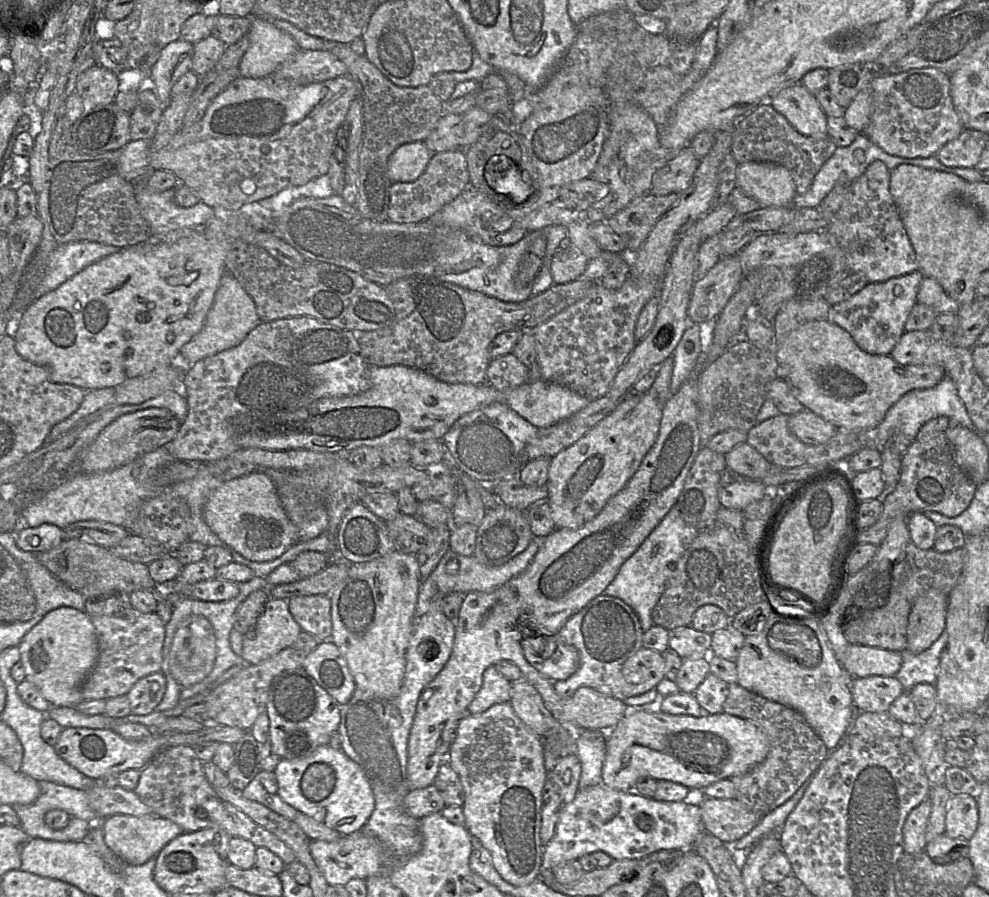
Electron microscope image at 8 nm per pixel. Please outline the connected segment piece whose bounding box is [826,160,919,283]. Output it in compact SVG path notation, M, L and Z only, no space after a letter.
M873 161L867 166L865 172L850 184L841 207L834 214L826 230L834 235L844 247L849 270L862 274L871 283L886 281L919 269L916 253L890 194L889 183L890 170L882 161Z

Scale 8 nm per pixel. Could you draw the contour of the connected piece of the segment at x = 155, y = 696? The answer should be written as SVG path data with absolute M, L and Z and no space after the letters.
M162 671L152 673L136 682L127 694L131 714L141 716L155 711L166 691L166 678Z

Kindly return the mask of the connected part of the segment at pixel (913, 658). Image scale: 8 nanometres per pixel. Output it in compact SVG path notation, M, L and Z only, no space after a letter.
M944 629L939 638L925 651L919 654L914 654L906 649L902 651L903 663L895 677L905 691L909 691L918 683L936 683L941 653L947 640L948 632Z

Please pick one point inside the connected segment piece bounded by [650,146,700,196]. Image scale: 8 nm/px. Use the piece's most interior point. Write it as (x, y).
(674, 178)

